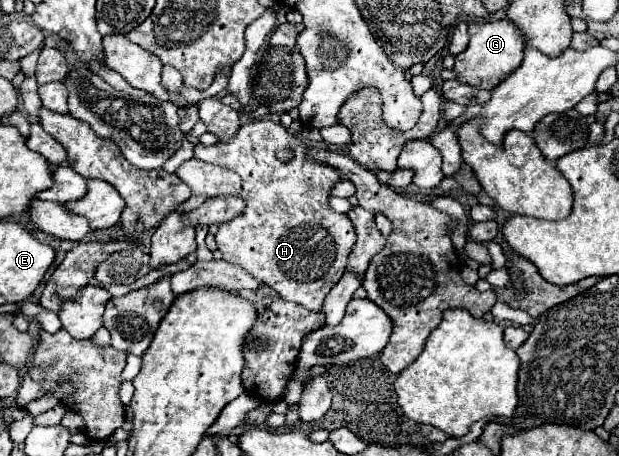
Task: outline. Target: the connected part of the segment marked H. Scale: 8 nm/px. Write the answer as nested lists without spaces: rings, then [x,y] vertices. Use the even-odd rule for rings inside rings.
[[[269,119],[251,121],[251,123],[241,125],[235,137],[229,141],[221,141],[211,147],[197,143],[195,157],[201,161],[215,161],[217,165],[229,167],[235,173],[239,173],[243,181],[243,199],[247,205],[241,215],[237,215],[235,219],[227,223],[221,223],[217,237],[215,237],[217,247],[223,253],[223,259],[235,265],[241,265],[255,279],[273,287],[283,299],[297,301],[309,311],[319,311],[329,289],[345,273],[349,251],[353,243],[357,241],[353,223],[347,219],[347,215],[335,213],[327,201],[331,185],[339,181],[337,169],[329,165],[319,165],[307,159],[303,155],[303,143],[295,139],[295,135],[291,135],[285,127]],[[279,149],[291,149],[295,157],[291,161],[281,161],[275,155]]]

